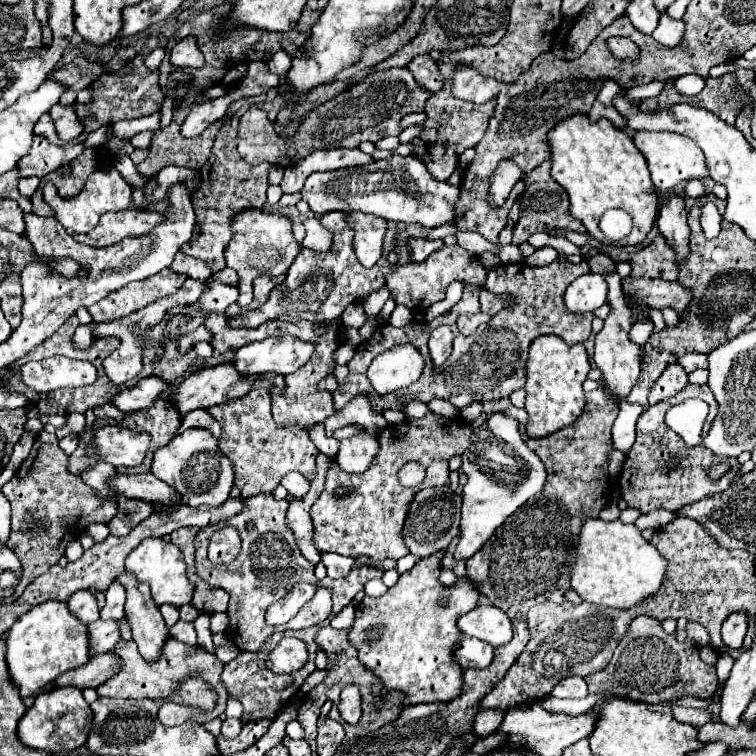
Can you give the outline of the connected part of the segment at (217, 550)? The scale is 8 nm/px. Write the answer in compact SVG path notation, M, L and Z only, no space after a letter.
M230 526L218 528L208 544L208 556L214 564L228 564L240 552L240 538L238 532Z

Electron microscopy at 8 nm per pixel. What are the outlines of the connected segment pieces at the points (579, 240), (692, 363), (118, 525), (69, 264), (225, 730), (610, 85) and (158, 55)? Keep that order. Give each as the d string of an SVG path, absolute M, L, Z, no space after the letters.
M552 230L548 232L550 236L564 236L568 238L570 242L574 242L576 246L584 246L588 242L588 234L576 234L576 232L570 232L570 230Z
M684 354L676 364L680 364L686 372L694 372L698 368L706 368L708 360L704 354Z
M116 496L118 500L118 514L108 522L112 536L126 536L132 528L136 528L144 518L148 518L154 508L150 502L144 500L130 500Z
M62 260L62 262L56 262L56 264L54 264L54 270L60 272L62 276L72 278L72 276L76 274L76 270L78 270L78 264L72 262L72 260Z
M226 718L224 724L222 724L222 736L226 738L236 738L242 730L242 722L236 720L236 718Z
M604 80L602 82L602 88L600 88L600 94L598 94L598 100L606 106L612 106L612 98L620 92L620 86L614 82L614 80Z
M162 46L154 48L154 50L146 56L146 68L148 68L148 70L158 70L162 58L164 58L164 48L162 48Z

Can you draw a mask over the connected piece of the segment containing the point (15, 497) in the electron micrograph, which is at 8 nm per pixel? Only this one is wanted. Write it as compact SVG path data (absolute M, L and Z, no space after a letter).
M41 431L20 470L2 488L2 494L12 506L12 530L6 546L18 554L24 566L22 582L18 584L12 598L3 600L4 604L15 601L34 578L48 572L50 566L58 564L68 542L80 538L88 524L108 522L116 514L114 498L98 498L94 490L82 482L80 475L68 472L69 457L60 450L58 443L54 433Z

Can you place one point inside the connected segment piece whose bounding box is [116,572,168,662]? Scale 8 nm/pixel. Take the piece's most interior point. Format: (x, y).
(149, 631)

